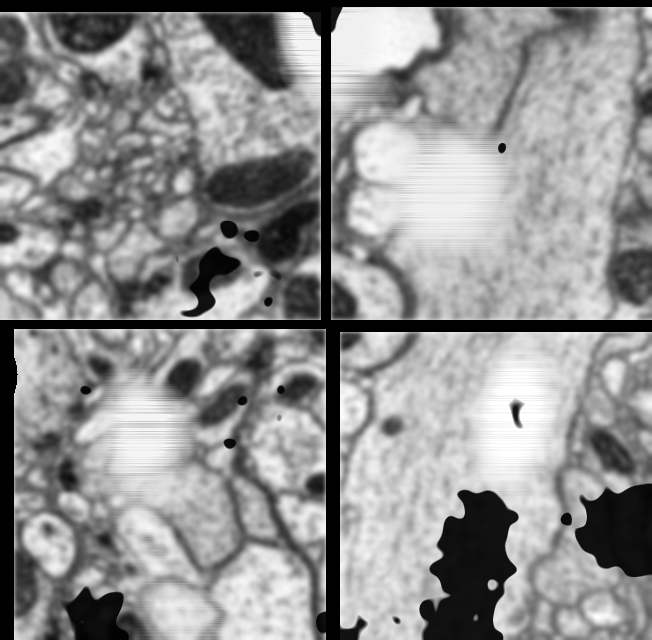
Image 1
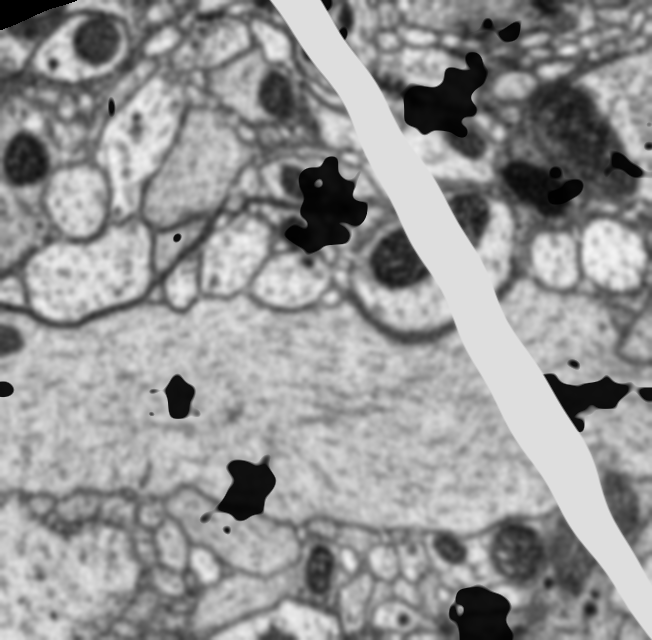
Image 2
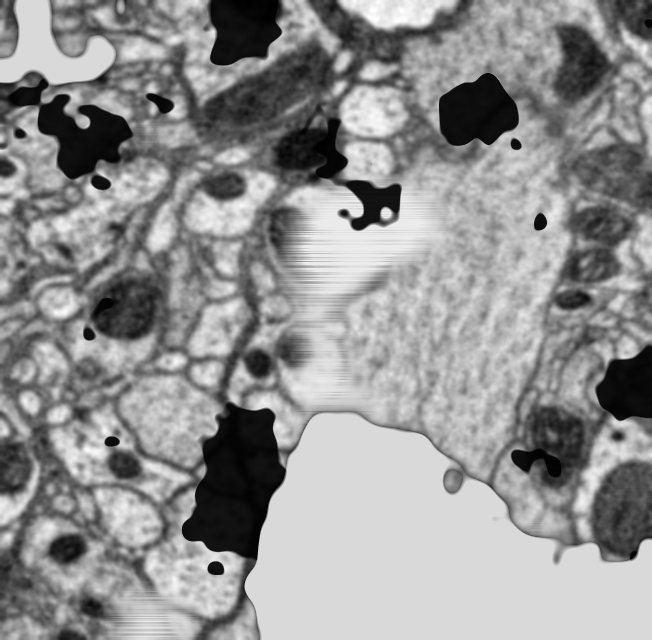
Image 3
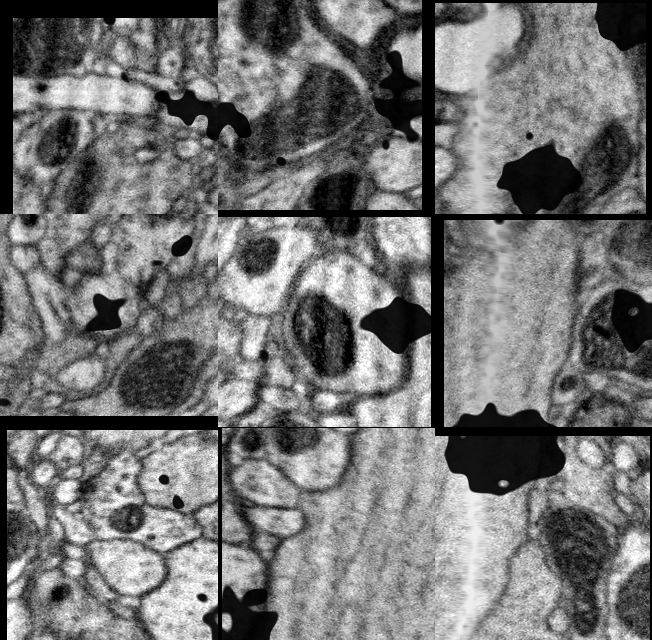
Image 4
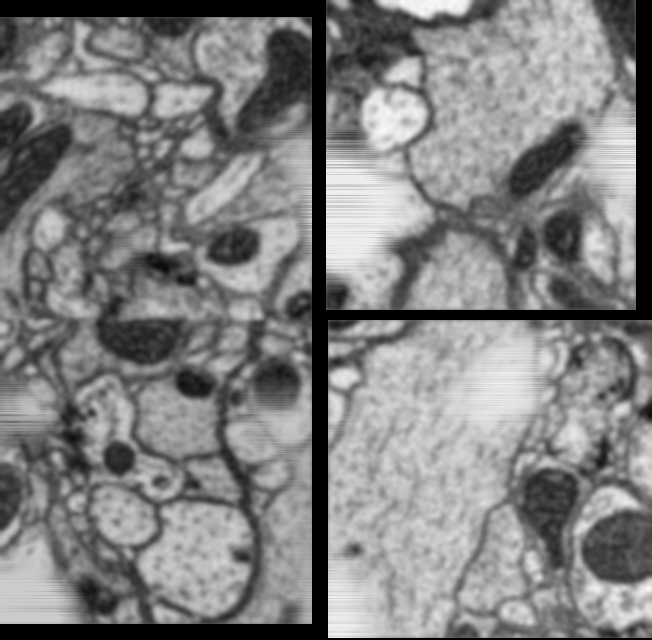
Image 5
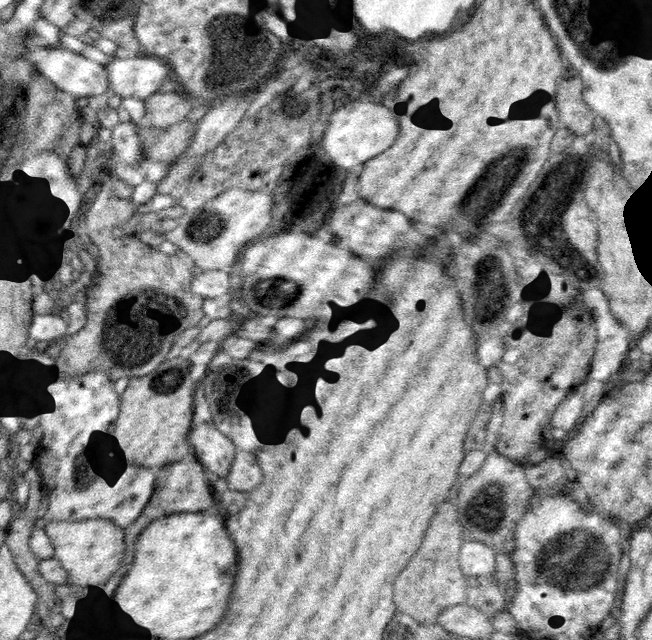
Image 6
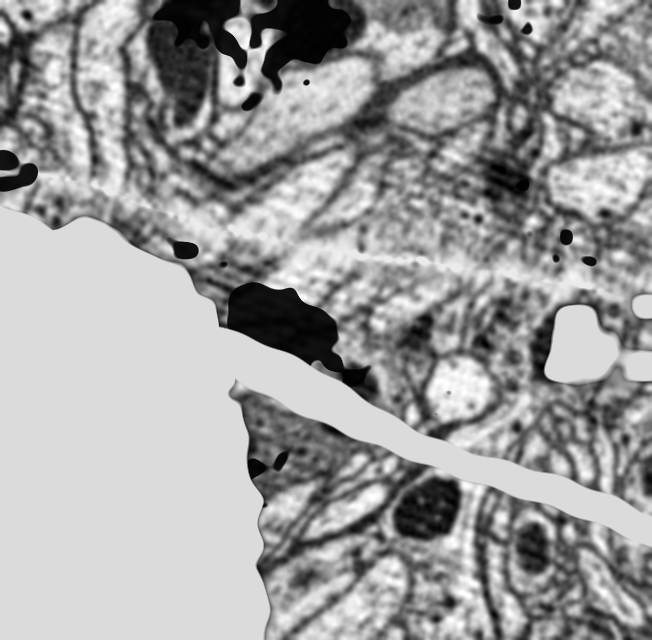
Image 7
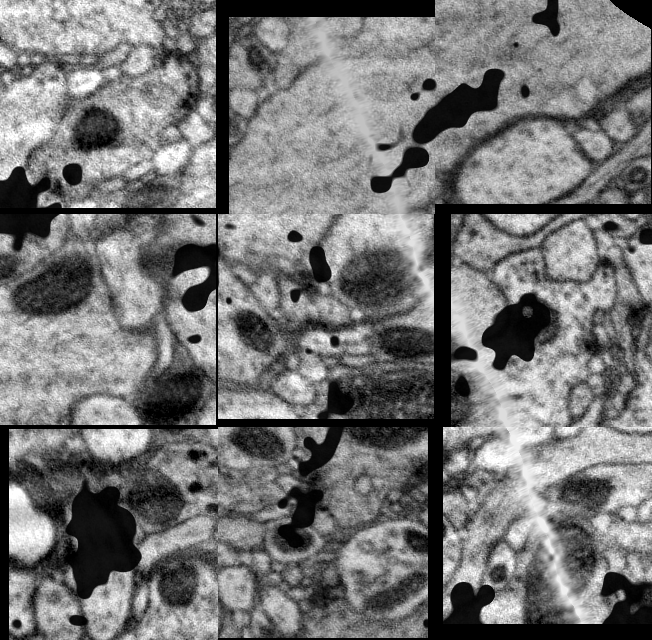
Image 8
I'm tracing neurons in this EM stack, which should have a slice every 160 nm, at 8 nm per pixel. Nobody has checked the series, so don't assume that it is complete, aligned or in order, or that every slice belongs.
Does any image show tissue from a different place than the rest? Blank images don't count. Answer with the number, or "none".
7

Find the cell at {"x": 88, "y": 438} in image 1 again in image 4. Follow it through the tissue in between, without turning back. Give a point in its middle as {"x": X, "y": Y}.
{"x": 86, "y": 375}

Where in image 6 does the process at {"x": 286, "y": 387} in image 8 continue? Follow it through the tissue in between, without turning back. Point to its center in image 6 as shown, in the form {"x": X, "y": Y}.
{"x": 212, "y": 284}

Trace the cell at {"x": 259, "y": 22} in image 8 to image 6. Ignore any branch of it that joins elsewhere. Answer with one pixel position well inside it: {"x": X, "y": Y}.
{"x": 478, "y": 562}

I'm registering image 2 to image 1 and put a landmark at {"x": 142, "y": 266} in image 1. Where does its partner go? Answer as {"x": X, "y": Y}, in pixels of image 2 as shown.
{"x": 419, "y": 75}

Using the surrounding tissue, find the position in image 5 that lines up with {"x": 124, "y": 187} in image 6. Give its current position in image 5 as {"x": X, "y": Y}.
{"x": 164, "y": 204}

